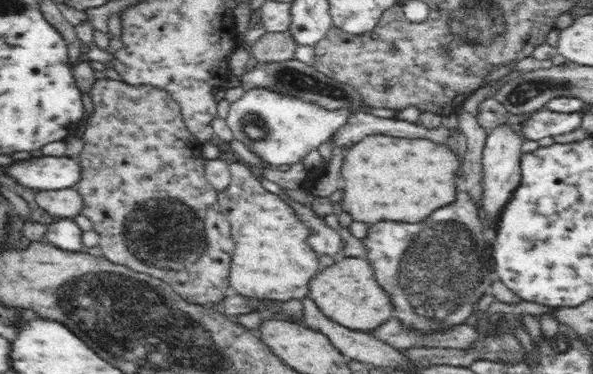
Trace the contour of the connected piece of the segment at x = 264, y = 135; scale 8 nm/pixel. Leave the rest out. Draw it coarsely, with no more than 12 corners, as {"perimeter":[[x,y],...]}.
{"perimeter":[[259,87],[232,102],[234,139],[270,166],[298,163],[350,110]]}

